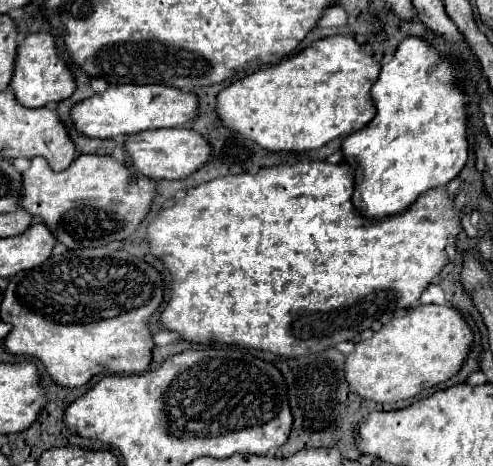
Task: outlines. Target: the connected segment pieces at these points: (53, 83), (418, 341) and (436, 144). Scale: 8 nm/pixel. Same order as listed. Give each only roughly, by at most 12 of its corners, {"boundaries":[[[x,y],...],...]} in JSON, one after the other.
{"boundaries":[[[51,35],[17,45],[9,91],[25,107],[71,97],[75,81]],[[417,305],[345,359],[351,391],[397,403],[453,377],[473,333]],[[407,37],[345,137],[353,205],[405,211],[467,161],[467,97]]]}

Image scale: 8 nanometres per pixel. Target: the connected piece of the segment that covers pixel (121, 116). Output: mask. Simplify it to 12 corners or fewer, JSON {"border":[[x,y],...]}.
{"border":[[111,85],[71,107],[85,137],[179,127],[195,93]]}

